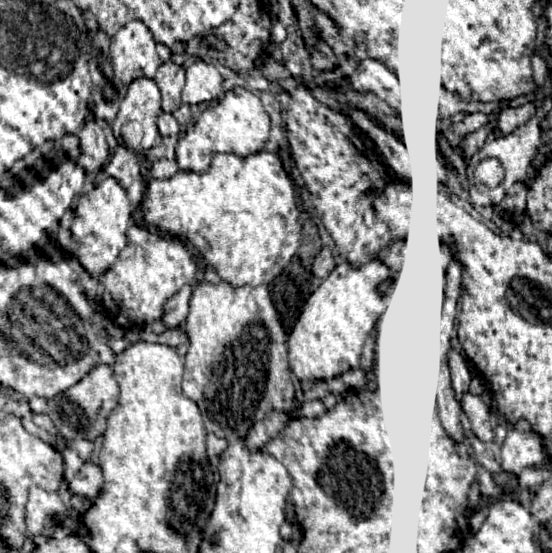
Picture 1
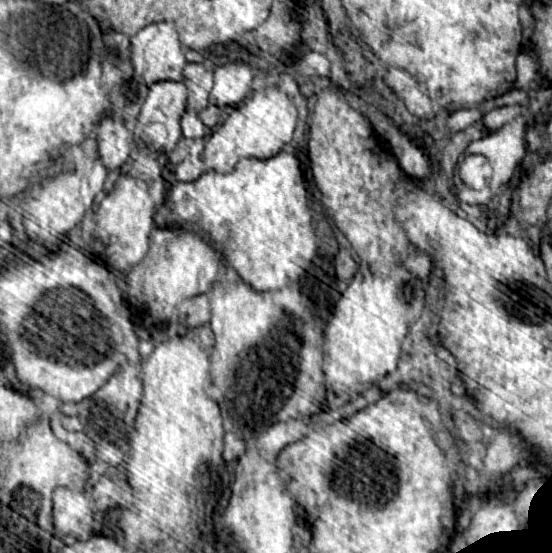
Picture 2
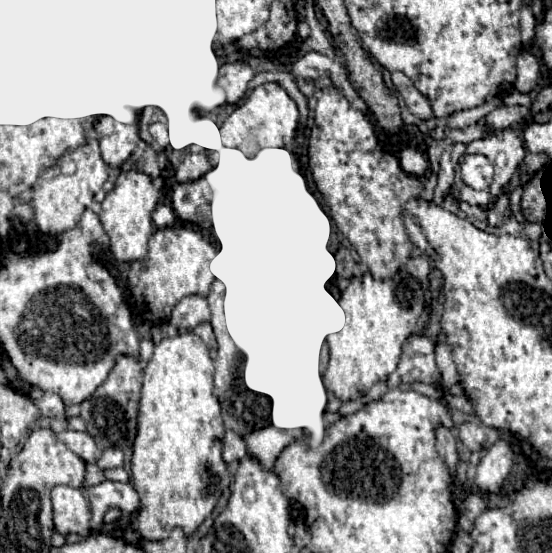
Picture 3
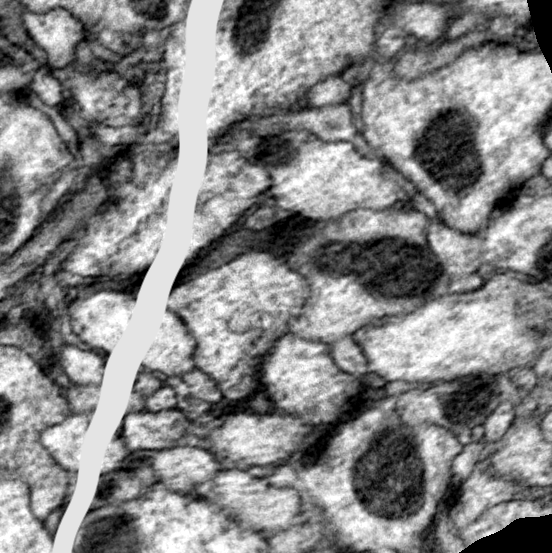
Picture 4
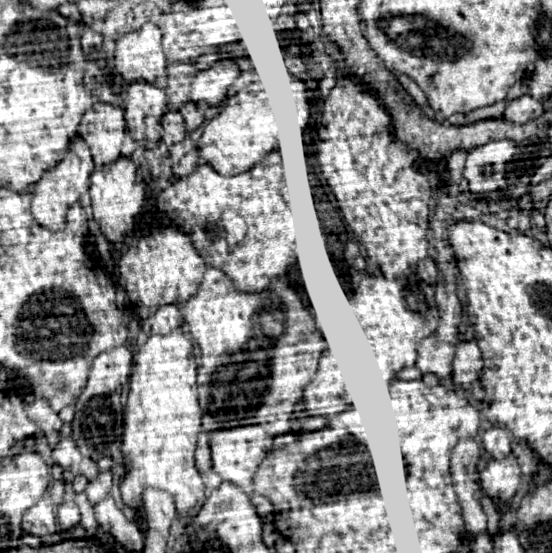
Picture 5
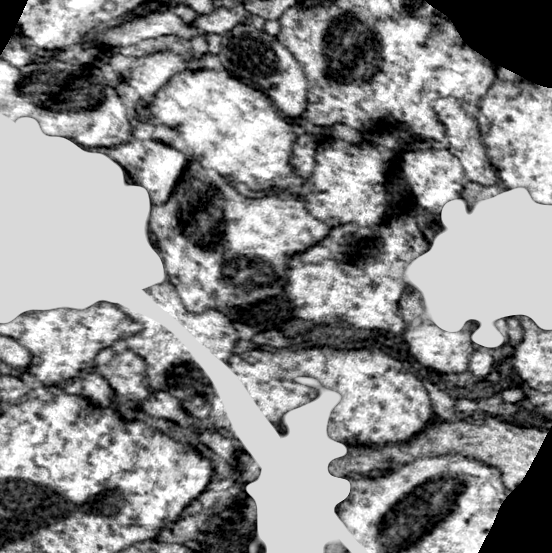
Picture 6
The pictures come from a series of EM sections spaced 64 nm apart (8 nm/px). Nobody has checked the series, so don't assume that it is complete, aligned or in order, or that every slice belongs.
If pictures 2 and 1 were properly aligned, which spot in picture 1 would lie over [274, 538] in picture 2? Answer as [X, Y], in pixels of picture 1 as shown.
[262, 537]

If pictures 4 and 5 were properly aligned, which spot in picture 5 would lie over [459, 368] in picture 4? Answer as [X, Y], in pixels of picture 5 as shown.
[130, 422]

